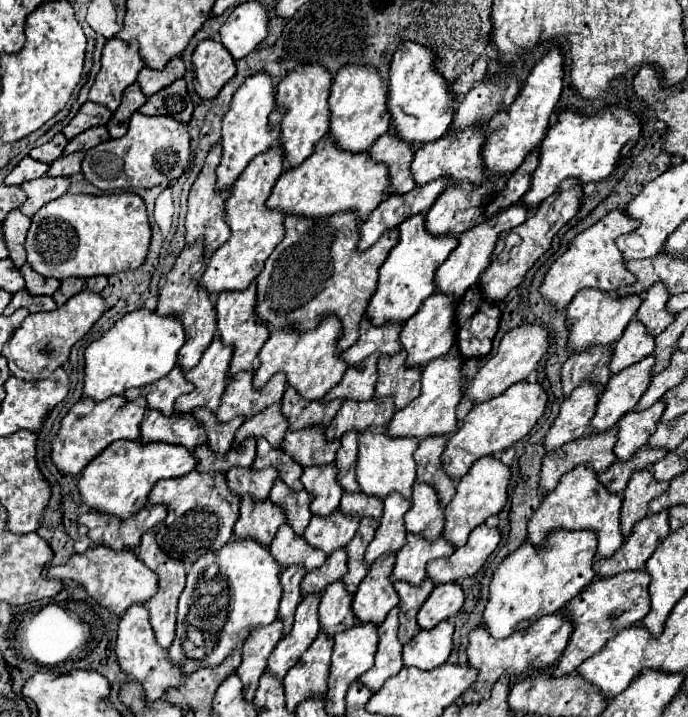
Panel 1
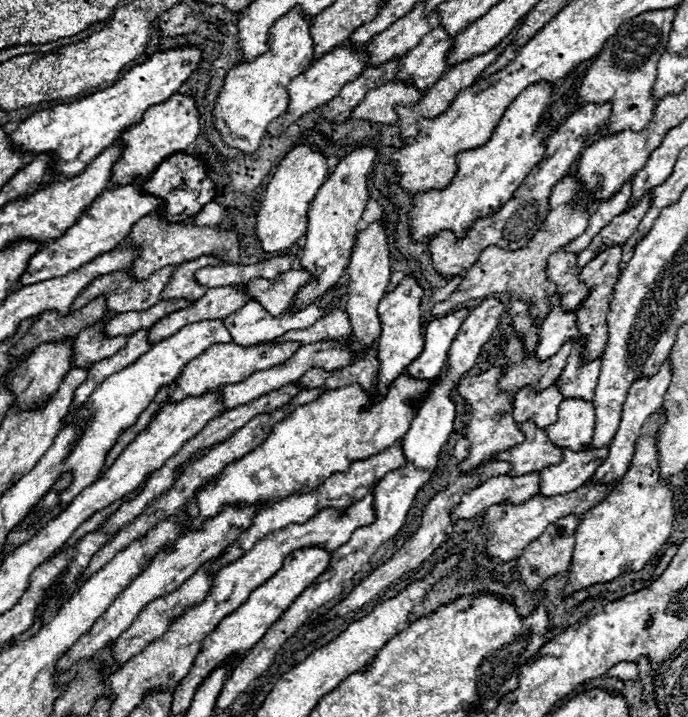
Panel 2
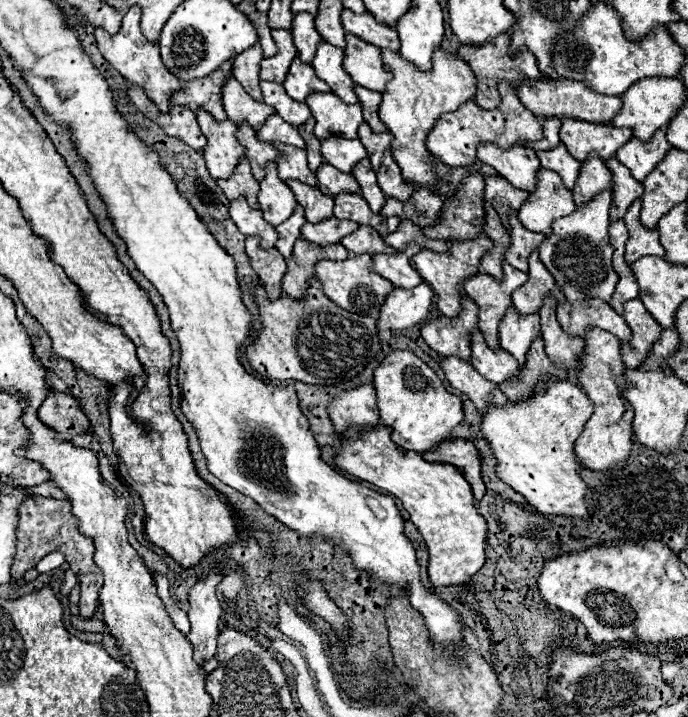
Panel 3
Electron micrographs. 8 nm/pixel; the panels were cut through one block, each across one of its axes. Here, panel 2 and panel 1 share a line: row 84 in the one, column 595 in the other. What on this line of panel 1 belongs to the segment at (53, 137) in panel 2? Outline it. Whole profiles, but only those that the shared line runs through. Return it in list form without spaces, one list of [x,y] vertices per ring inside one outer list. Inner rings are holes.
[[[604,106],[592,116],[584,116],[576,110],[562,110],[558,120],[546,132],[546,138],[540,146],[540,164],[532,176],[532,186],[528,194],[524,194],[522,202],[528,208],[536,208],[546,196],[554,194],[558,184],[570,176],[578,178],[582,184],[598,182],[614,172],[622,150],[630,148],[640,138],[640,120],[634,112],[622,106]]]

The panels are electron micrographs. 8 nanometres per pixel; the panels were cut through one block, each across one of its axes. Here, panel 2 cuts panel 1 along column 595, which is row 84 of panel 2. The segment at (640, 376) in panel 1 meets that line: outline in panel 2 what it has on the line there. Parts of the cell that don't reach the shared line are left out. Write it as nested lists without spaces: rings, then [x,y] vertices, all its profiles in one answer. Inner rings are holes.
[[[438,26],[438,30],[426,34],[426,38],[422,38],[422,42],[414,46],[414,50],[404,54],[396,80],[412,78],[418,88],[426,90],[450,70],[450,66],[446,66],[446,56],[452,46],[454,38],[448,36],[442,26]]]

